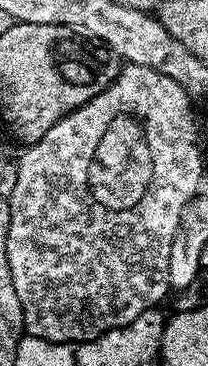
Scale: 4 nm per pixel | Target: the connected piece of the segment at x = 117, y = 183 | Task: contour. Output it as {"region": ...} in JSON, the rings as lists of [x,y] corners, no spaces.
{"region":[[[121,113],[117,117],[111,117],[106,121],[105,133],[97,138],[97,149],[93,149],[93,165],[97,165],[97,177],[105,181],[105,185],[89,185],[89,189],[97,189],[97,201],[101,201],[101,193],[105,193],[105,201],[141,201],[141,197],[149,197],[149,193],[159,190],[155,185],[133,185],[133,173],[141,169],[141,177],[149,181],[149,177],[156,177],[155,167],[159,165],[153,157],[151,145],[149,145],[149,131],[147,121],[141,121],[141,117],[125,117],[121,121]]]}

